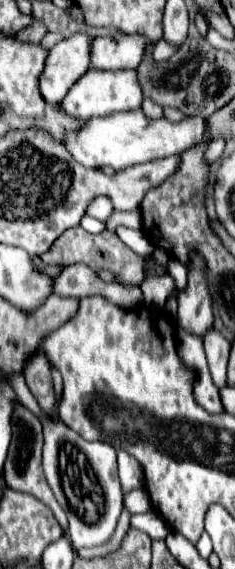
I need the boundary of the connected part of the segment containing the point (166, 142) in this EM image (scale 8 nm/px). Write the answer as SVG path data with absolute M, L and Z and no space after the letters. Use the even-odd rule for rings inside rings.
M136 108L126 112L114 112L104 118L90 118L78 130L66 130L64 148L72 154L74 160L78 160L86 168L112 166L114 170L124 170L132 164L142 164L148 160L184 152L202 140L204 130L206 130L206 122L200 116L196 118L188 116L182 122L172 124L164 118L150 120L142 114L140 108Z

